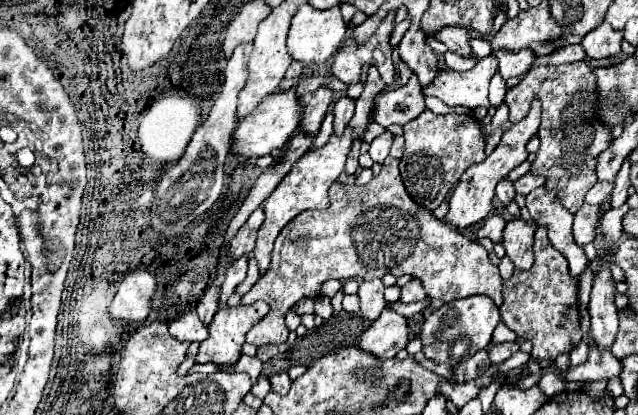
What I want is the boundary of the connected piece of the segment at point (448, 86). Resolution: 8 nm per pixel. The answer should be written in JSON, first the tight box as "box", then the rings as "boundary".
{"box":[422,54,498,108],"boundary":[[[494,54],[480,58],[472,70],[440,72],[430,86],[422,90],[424,96],[436,96],[448,106],[466,106],[490,108],[488,100],[488,84],[498,70],[498,58]]]}

